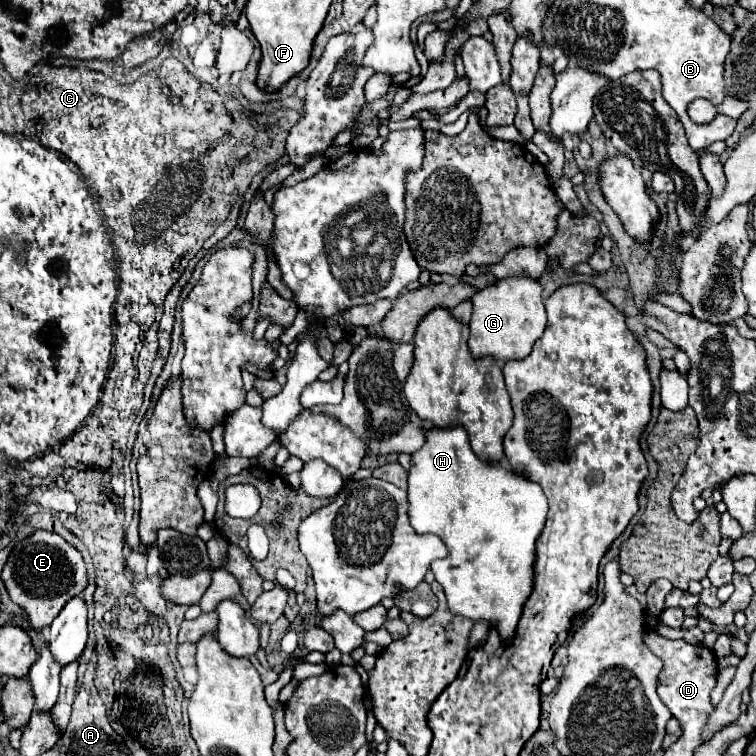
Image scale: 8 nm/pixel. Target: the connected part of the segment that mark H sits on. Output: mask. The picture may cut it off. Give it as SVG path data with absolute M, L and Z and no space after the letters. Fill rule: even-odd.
M431 428L425 446L413 454L413 468L409 470L409 518L411 526L419 532L437 534L449 550L449 556L435 560L431 570L435 580L443 586L449 610L465 616L473 622L489 622L509 644L515 634L523 604L533 592L533 564L535 564L535 542L541 534L547 516L547 498L543 490L501 464L483 462L475 456L469 446L467 432L459 428Z

